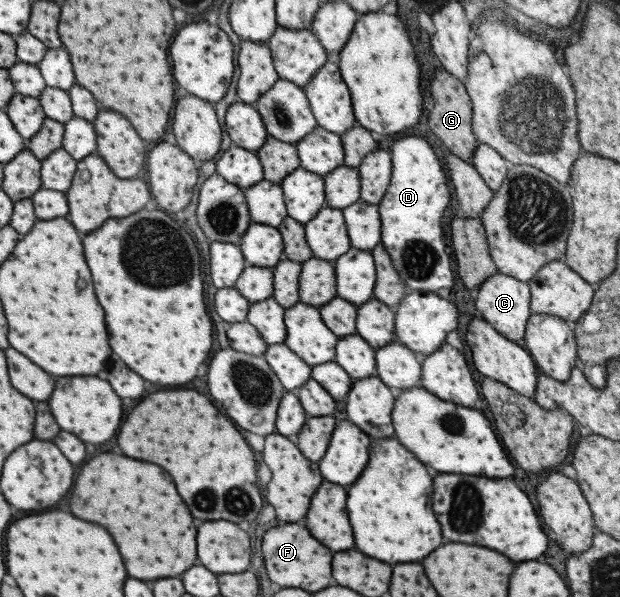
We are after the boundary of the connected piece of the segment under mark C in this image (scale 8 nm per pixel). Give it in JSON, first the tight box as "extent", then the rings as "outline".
{"extent":[473,270,531,344],"outline":[[[496,270],[473,292],[473,302],[476,311],[480,311],[483,320],[488,322],[494,330],[506,339],[521,344],[524,328],[526,328],[526,322],[531,313],[528,307],[530,291],[527,283],[522,283]]]}

